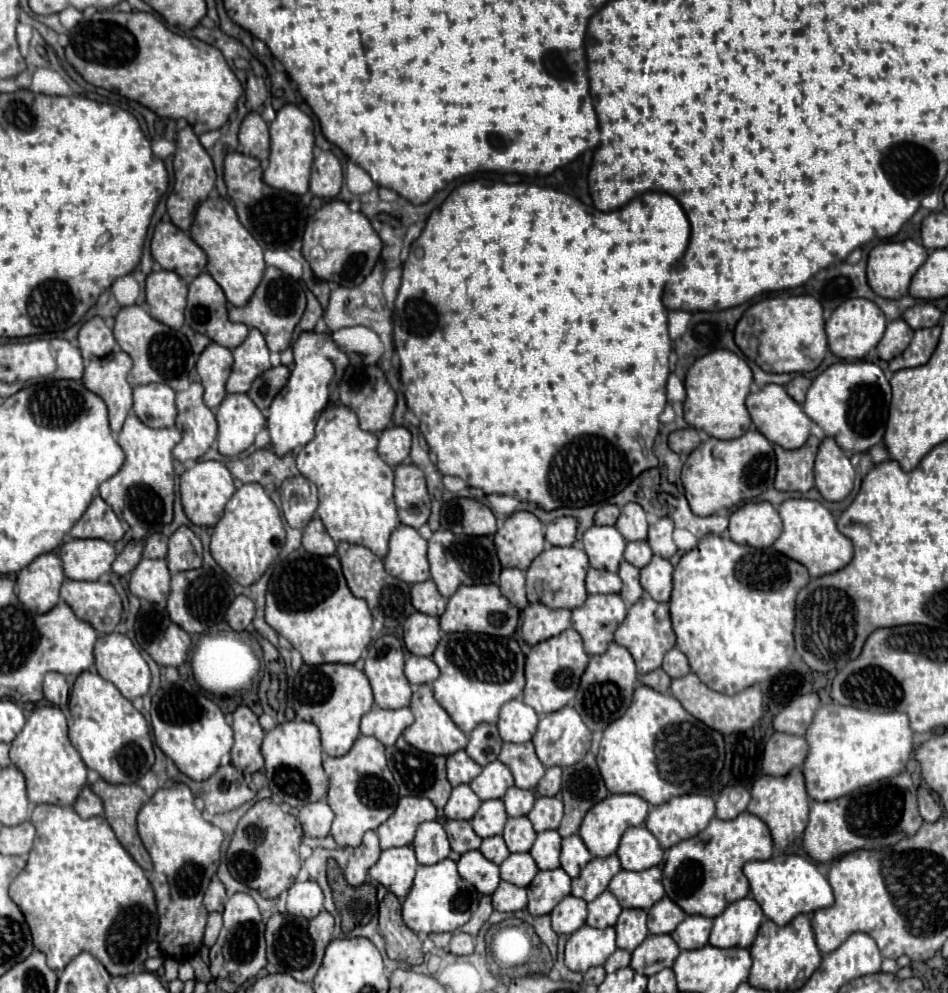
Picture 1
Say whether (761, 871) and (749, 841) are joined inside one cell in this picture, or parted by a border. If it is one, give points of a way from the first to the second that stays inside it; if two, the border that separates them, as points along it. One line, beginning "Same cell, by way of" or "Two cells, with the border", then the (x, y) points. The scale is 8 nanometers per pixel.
Two cells, with the border (750, 890), (750, 883), (748, 877), (744, 874), (743, 867), (748, 862), (751, 861), (769, 860), (770, 858), (773, 858), (773, 855), (775, 853)

